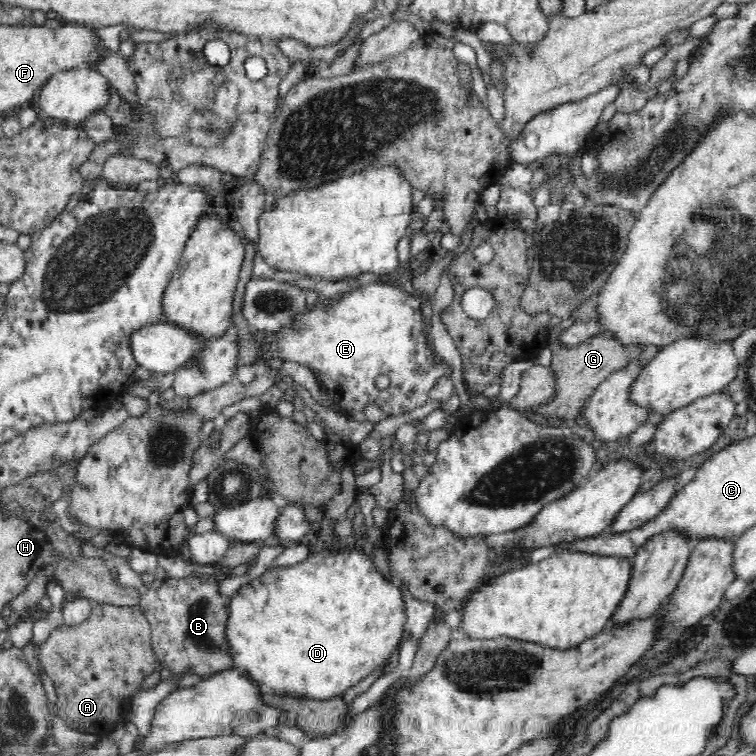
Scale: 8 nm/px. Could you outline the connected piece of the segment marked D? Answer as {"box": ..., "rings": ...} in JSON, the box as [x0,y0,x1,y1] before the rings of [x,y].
{"box":[226,546,406,700],"rings":[[[350,546],[312,552],[293,565],[266,570],[242,585],[229,600],[230,618],[226,632],[235,656],[233,667],[247,670],[258,685],[278,689],[290,696],[317,700],[341,696],[388,663],[403,644],[406,632],[402,586],[398,581],[390,582],[368,554]]]}

